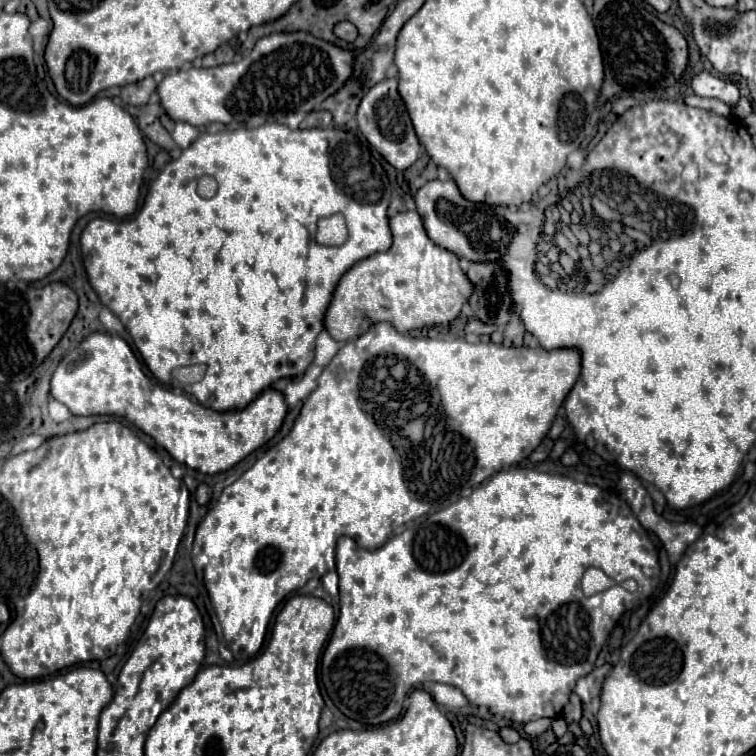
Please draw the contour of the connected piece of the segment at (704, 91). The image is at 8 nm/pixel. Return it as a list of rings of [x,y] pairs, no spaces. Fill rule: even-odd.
[[[701,71],[691,79],[691,87],[701,97],[717,97],[727,105],[735,107],[739,101],[739,89],[727,79],[719,79],[709,71]]]

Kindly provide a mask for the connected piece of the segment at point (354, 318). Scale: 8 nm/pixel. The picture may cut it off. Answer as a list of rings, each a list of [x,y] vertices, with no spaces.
[[[417,211],[393,215],[389,229],[393,235],[391,247],[353,265],[335,287],[323,321],[325,331],[335,341],[357,339],[379,321],[391,323],[399,333],[449,323],[459,317],[463,303],[473,293],[471,281],[459,267],[459,257],[427,237]]]

